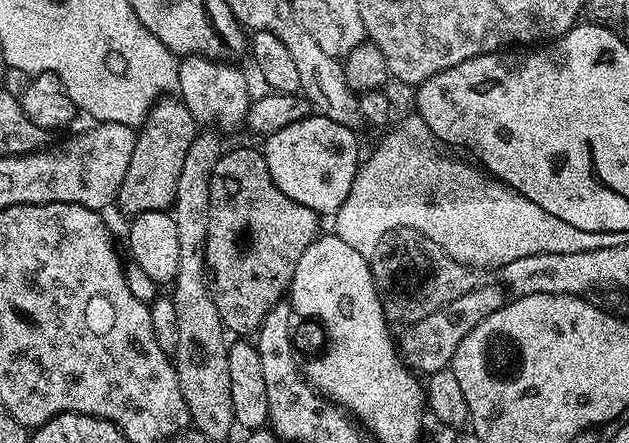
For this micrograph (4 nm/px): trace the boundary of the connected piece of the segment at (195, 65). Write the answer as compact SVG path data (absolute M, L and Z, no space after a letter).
M188 56L179 63L177 95L192 114L195 125L223 130L234 128L245 121L250 112L252 95L246 85L245 74L234 67L238 66L207 56Z

